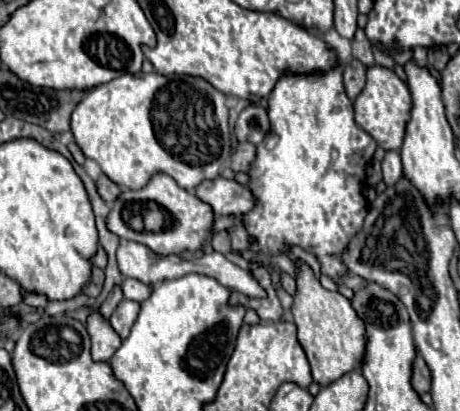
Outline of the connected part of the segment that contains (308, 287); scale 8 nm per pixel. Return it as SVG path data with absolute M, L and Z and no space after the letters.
M298 259L296 263L296 293L292 303L294 325L298 329L298 341L310 361L312 377L322 387L340 379L344 373L360 367L364 353L364 323L358 319L350 301L338 291L328 291L314 277L312 269Z

